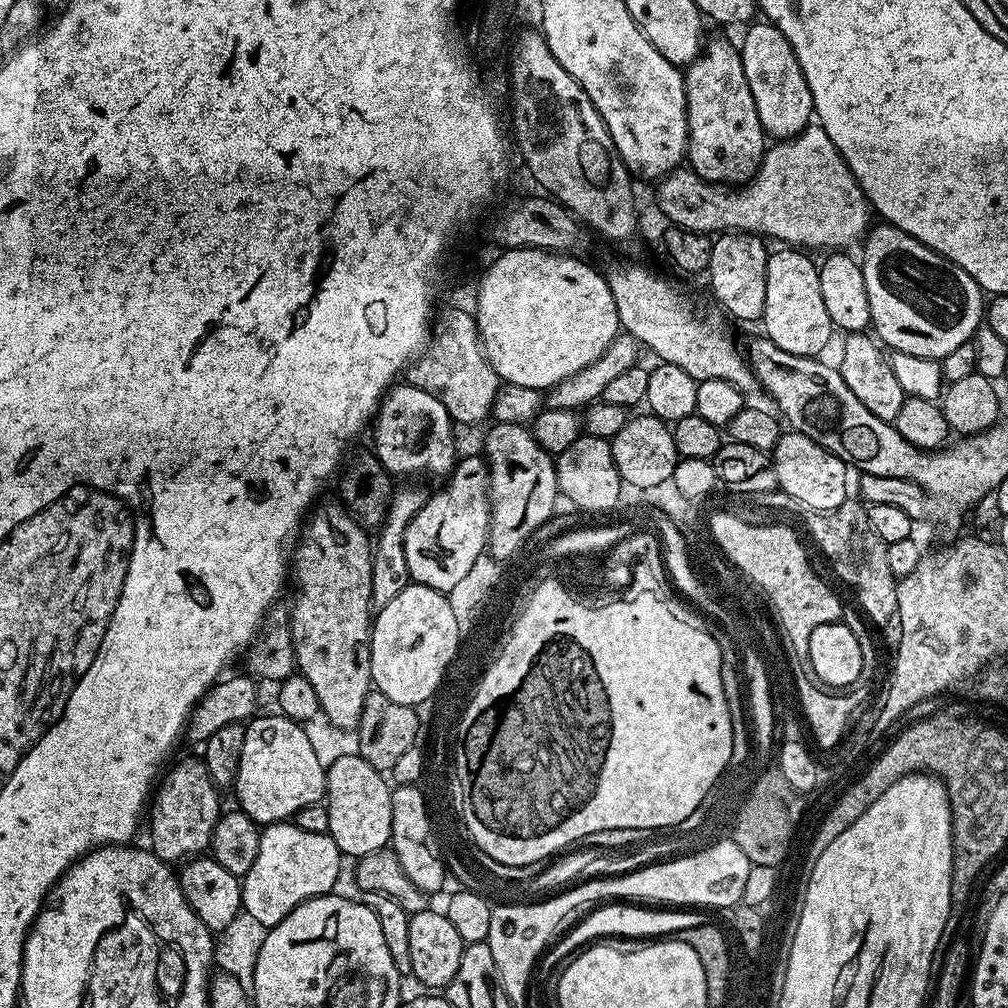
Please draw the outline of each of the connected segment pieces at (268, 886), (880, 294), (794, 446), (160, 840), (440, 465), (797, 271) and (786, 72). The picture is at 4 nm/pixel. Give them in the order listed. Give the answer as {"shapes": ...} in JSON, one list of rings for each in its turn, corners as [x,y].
{"shapes":[[[[295,822],[269,824],[260,833],[258,858],[242,877],[242,908],[261,922],[265,930],[272,928],[299,904],[333,891],[340,876],[342,854],[327,832],[309,834],[298,830]]],[[[887,222],[881,225],[881,228],[873,227],[863,241],[862,267],[866,278],[866,294],[870,298],[871,327],[876,328],[875,335],[879,343],[884,346],[889,344],[892,352],[941,361],[946,354],[958,350],[958,346],[969,343],[976,327],[979,324],[981,327],[986,316],[985,293],[979,282],[962,270],[962,266],[950,262],[901,228],[894,228]]],[[[788,430],[776,443],[771,453],[772,466],[776,469],[776,483],[779,491],[796,498],[800,506],[817,512],[832,511],[849,499],[848,468],[833,452],[828,452],[818,442],[795,430]]],[[[203,759],[178,760],[167,769],[150,804],[150,816],[152,812],[150,850],[169,866],[179,865],[189,858],[207,853],[212,843],[214,826],[222,815],[221,793],[212,781],[210,770],[205,766]]],[[[407,382],[400,383],[384,393],[380,409],[374,417],[376,457],[380,459],[380,465],[396,478],[420,476],[423,472],[440,476],[439,478],[447,477],[458,459],[457,429],[452,415],[446,410],[446,406],[442,406],[442,402],[438,402],[438,398],[434,398],[434,394]]],[[[780,246],[769,255],[766,266],[766,306],[762,317],[764,324],[763,335],[774,342],[776,348],[786,350],[786,354],[795,356],[810,356],[813,358],[821,355],[820,351],[832,340],[834,329],[830,322],[830,314],[826,314],[826,306],[822,302],[822,286],[818,283],[820,269],[817,261],[811,260],[811,255],[797,250],[792,246]]],[[[767,22],[756,23],[747,25],[748,33],[738,44],[742,70],[746,74],[746,82],[750,82],[750,94],[754,94],[754,106],[765,133],[769,137],[776,136],[772,138],[791,138],[809,127],[813,119],[810,86],[806,86],[802,66],[798,66],[798,58],[782,30]]]]}

